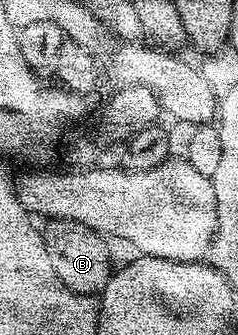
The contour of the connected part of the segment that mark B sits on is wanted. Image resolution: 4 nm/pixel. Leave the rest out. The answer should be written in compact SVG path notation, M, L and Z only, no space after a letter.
M45 220L41 237L51 270L55 270L59 282L63 282L67 290L88 296L97 296L104 290L115 271L115 263L109 257L110 241L106 237L74 220Z

